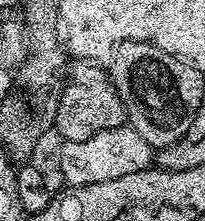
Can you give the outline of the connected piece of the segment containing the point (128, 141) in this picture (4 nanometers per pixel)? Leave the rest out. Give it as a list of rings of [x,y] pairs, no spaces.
[[[125,124],[98,132],[86,140],[64,142],[60,150],[60,170],[68,186],[102,184],[104,180],[118,180],[118,176],[130,176],[130,172],[142,172],[154,162],[154,147],[146,144],[142,136]]]

